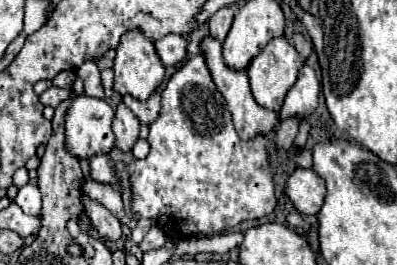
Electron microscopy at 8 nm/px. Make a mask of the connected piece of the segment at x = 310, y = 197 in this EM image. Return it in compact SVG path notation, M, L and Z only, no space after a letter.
M295 169L287 181L287 195L291 197L295 209L303 215L317 215L325 193L327 187L323 177L319 177L313 169Z

